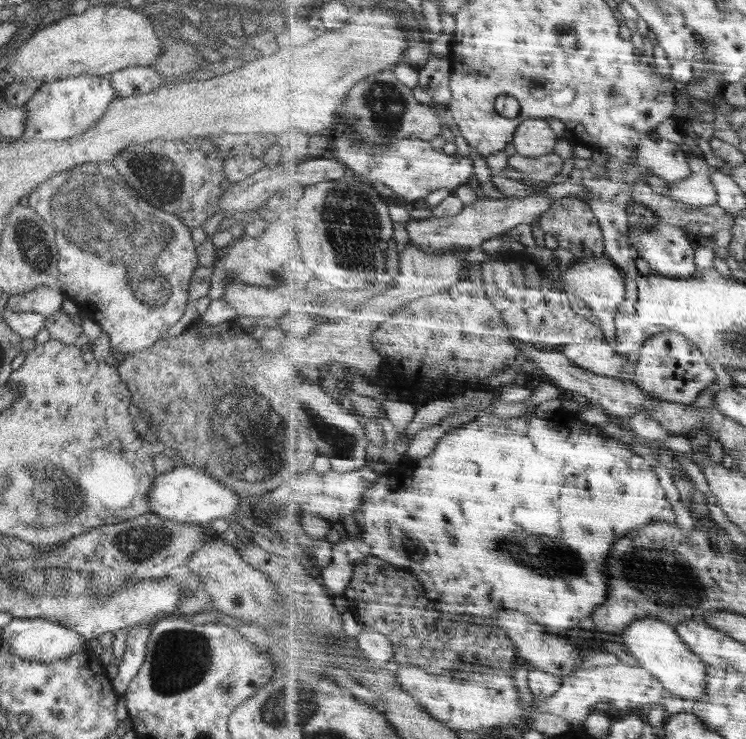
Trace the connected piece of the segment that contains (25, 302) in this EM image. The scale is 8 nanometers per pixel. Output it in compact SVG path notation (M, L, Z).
M40 286L25 294L10 295L5 308L12 312L32 312L48 317L62 309L65 299L60 290Z

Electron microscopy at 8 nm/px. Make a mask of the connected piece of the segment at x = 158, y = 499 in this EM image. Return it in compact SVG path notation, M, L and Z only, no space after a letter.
M183 463L156 476L156 480L152 482L150 494L148 494L148 501L150 501L149 512L156 513L160 517L203 525L218 518L228 520L238 512L238 508L242 508L240 495L236 491L226 487L206 471L188 468Z

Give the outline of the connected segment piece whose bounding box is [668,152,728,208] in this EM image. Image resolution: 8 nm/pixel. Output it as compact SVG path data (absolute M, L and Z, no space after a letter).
M694 152L688 153L688 162L690 162L692 166L692 177L688 177L680 183L668 183L670 188L669 197L672 198L672 200L676 200L676 202L684 202L684 204L688 204L692 206L692 208L704 208L704 206L715 205L718 202L719 196L718 188L713 186L714 173L720 171L723 168L723 164L728 162L724 161L714 169L714 167L708 164L708 160L706 160L704 155L700 157Z

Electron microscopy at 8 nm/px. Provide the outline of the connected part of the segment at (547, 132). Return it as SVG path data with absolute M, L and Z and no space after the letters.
M528 119L517 130L514 143L521 155L543 157L554 153L559 138L546 119Z

